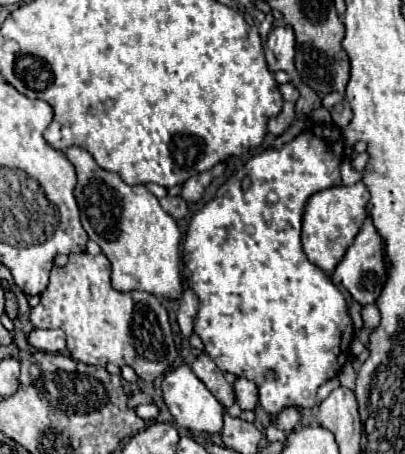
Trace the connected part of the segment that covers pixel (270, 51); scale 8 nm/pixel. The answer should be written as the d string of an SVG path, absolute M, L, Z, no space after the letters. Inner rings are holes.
M277 26L269 32L267 44L263 48L269 72L287 72L295 74L295 36L289 26Z

